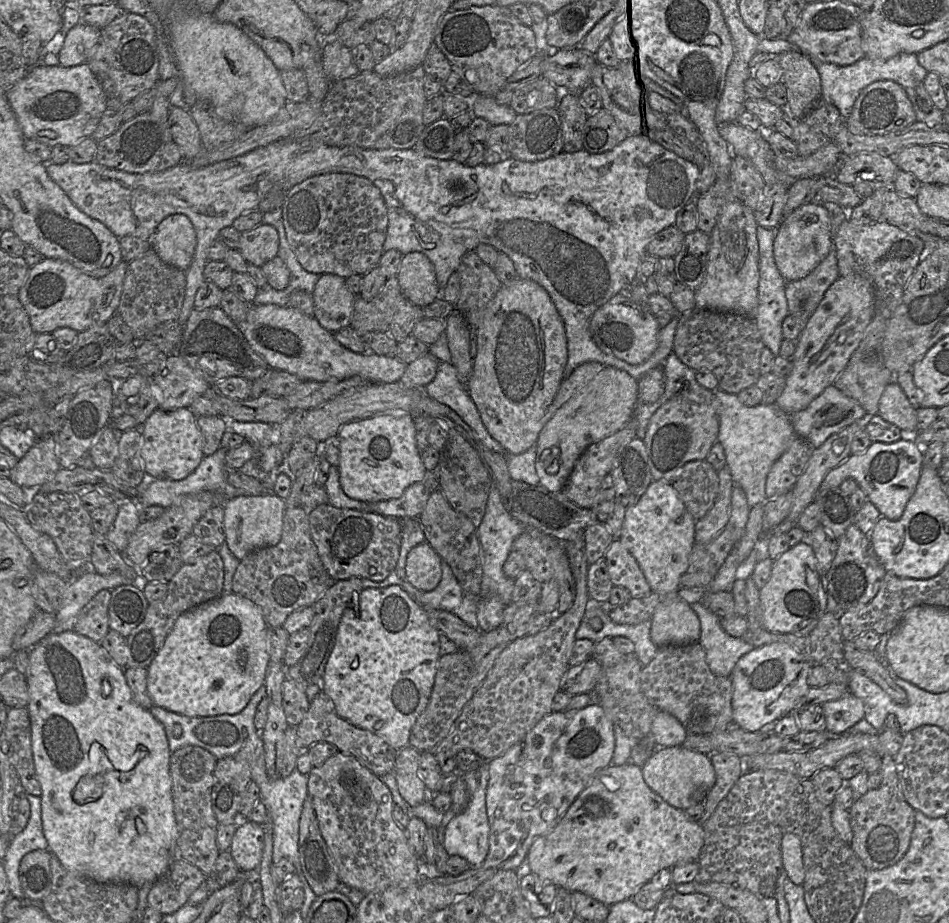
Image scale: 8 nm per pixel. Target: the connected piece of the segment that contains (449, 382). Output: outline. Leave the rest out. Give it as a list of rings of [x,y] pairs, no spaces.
[[[439,361],[434,379],[423,388],[423,391],[428,397],[452,409],[471,428],[474,436],[484,447],[498,453],[504,453],[502,446],[485,429],[466,386],[458,378],[457,370],[451,363]]]

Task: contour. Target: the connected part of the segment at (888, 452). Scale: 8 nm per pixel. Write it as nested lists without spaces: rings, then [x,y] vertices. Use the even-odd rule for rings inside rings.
[[[899,439],[892,443],[872,443],[865,452],[850,455],[833,468],[822,481],[819,491],[837,488],[846,479],[853,479],[879,511],[880,517],[895,521],[900,518],[913,494],[922,468],[922,453],[914,441]]]

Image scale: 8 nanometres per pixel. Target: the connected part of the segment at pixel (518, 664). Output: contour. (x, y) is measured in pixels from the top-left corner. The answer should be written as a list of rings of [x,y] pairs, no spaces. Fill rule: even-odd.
[[[583,533],[565,542],[565,551],[575,584],[572,605],[565,613],[554,615],[546,629],[513,640],[499,654],[449,734],[434,749],[444,778],[456,773],[456,755],[460,751],[470,750],[485,761],[497,758],[515,744],[522,744],[526,734],[553,711],[553,698],[560,690],[562,678],[569,667],[575,633],[590,598],[587,586],[589,564],[585,557]]]

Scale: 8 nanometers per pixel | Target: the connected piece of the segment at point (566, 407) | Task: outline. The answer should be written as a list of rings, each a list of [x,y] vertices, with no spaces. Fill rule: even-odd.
[[[598,362],[576,367],[561,382],[536,440],[539,484],[550,492],[561,492],[585,449],[620,430],[632,419],[637,403],[637,380],[625,371]]]

